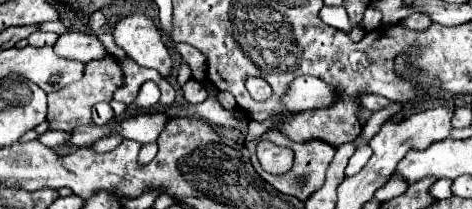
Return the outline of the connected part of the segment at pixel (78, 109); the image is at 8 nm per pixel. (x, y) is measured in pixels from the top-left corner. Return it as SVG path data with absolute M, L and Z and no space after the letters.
M107 56L103 60L93 60L85 64L85 76L79 82L73 82L57 92L49 94L49 114L47 122L51 130L75 130L77 126L91 124L91 106L103 100L111 100L115 90L120 85L121 68L113 56Z

